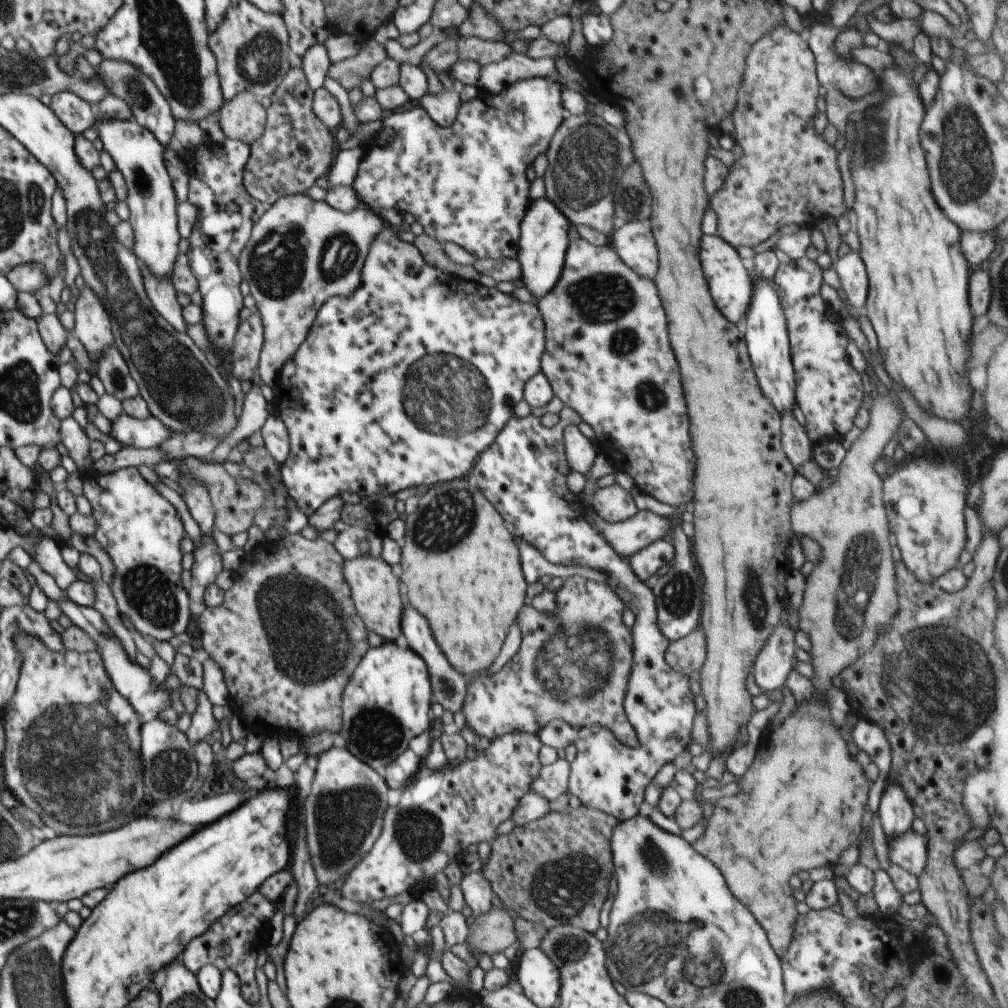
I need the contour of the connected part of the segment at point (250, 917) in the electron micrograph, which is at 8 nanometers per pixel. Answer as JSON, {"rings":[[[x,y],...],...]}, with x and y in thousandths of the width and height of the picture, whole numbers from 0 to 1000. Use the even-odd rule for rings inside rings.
{"rings":[[[258,884],[244,890],[234,901],[223,905],[200,929],[191,931],[183,938],[179,950],[183,958],[194,966],[204,957],[215,958],[219,963],[231,962],[238,971],[239,985],[247,995],[256,995],[259,992],[257,976],[253,964],[254,952],[259,942],[268,938],[268,912],[272,909],[275,898],[270,897]]]}

